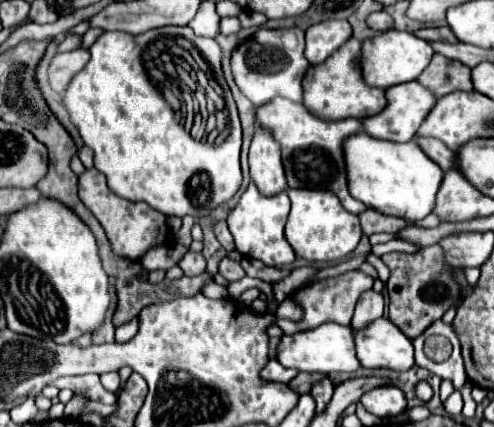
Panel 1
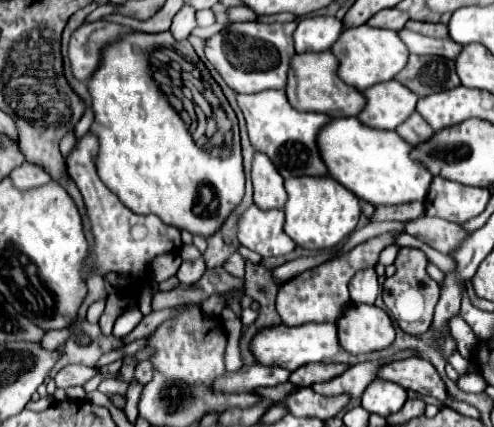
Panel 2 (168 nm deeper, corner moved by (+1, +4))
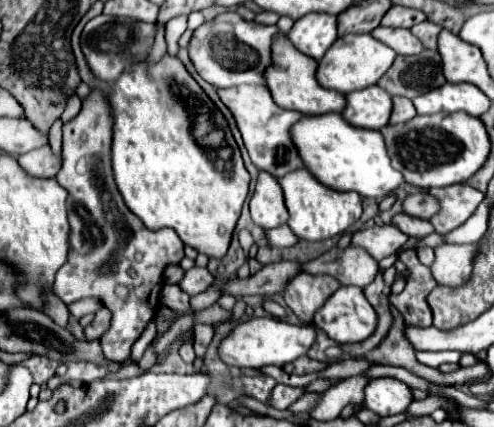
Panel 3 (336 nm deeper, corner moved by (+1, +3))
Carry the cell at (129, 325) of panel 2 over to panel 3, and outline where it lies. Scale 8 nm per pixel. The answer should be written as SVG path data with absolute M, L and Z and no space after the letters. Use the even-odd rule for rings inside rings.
M91 91L91 95L83 101L79 115L71 123L63 125L63 167L57 173L57 181L69 191L67 213L71 225L71 251L67 263L55 275L55 295L67 305L83 297L97 297L105 307L109 307L113 313L111 327L99 343L109 361L123 363L129 359L131 345L139 339L147 321L155 315L163 287L163 269L183 259L183 241L173 229L147 229L143 221L137 219L123 203L111 173L111 115L107 115L107 101L99 91ZM119 289L125 289L125 295L121 295Z

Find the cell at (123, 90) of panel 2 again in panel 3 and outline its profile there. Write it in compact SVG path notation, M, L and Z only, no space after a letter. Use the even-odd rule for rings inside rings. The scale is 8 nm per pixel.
M165 53L163 59L157 63L141 61L133 67L127 67L123 75L113 83L113 89L107 95L107 103L113 115L113 147L111 147L113 177L125 205L131 209L131 213L135 213L145 223L147 229L157 231L163 227L171 227L177 231L177 235L185 245L191 245L199 253L205 253L209 257L223 257L229 249L231 235L241 215L243 201L249 193L249 173L243 165L237 147L231 153L231 161L225 163L225 171L221 171L215 169L215 165L207 159L203 149L195 143L191 135L191 121L189 121L191 115L169 89L171 81L181 83L185 79L189 79L189 89L201 101L209 103L205 93L199 87L195 87L197 83L191 77L191 73L185 69L181 59L169 53Z

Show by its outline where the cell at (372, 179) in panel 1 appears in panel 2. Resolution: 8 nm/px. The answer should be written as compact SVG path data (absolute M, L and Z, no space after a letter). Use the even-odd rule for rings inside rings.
M357 118L331 120L331 126L325 126L323 134L319 134L319 148L323 150L327 170L331 170L329 176L373 206L425 200L433 180L427 168L411 158L411 144L397 132L371 130Z

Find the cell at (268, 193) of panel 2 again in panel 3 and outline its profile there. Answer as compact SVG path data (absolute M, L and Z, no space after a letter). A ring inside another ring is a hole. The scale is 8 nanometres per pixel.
M259 171L257 187L249 201L249 209L251 209L251 219L261 229L279 227L287 221L283 191L281 191L277 179L273 175L269 175L267 171Z

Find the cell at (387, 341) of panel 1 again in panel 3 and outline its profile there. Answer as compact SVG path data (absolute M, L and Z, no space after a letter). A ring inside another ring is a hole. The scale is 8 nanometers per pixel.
M339 287L339 291L335 291L331 295L331 299L327 299L327 303L315 313L313 323L315 323L315 327L325 331L333 341L337 341L341 345L361 343L361 341L365 341L367 337L371 337L375 333L377 313L369 305L369 301L365 299L363 291L359 291L357 287Z

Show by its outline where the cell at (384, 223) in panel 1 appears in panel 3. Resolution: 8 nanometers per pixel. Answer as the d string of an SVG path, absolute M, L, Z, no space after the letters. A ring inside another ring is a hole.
M427 191L411 193L403 201L403 213L411 215L411 217L419 217L419 219L431 219L431 215L435 215L437 207L439 207L437 199L431 197Z

